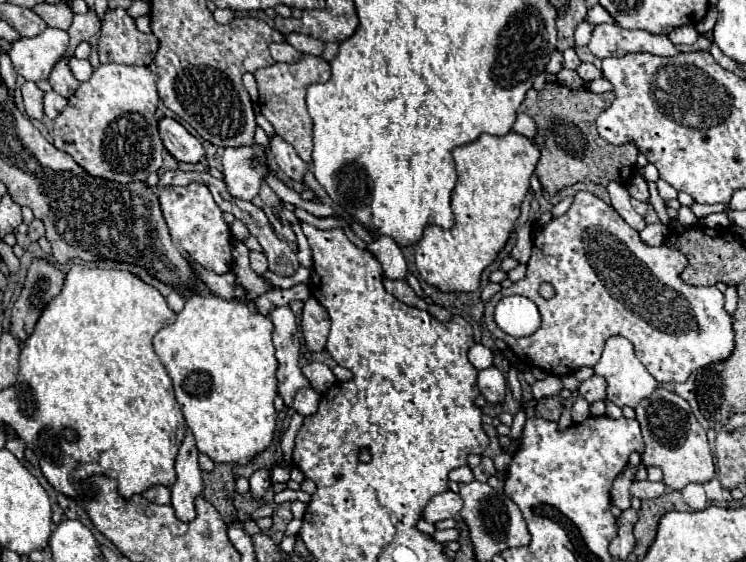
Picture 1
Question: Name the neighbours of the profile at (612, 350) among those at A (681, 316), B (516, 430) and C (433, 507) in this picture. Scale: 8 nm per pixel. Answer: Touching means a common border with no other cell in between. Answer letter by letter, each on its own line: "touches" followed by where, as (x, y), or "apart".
A: touches (634, 352)
B: apart
C: apart

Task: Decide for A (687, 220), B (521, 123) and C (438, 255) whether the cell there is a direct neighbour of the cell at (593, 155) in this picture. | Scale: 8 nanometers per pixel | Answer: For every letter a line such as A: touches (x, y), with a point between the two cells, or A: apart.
A: apart
B: touches (533, 121)
C: touches (539, 155)

